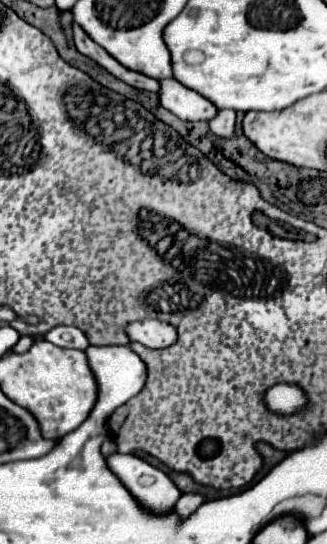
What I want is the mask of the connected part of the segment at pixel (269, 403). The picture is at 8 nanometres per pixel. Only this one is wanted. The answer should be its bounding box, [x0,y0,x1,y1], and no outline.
[263,383,309,416]

